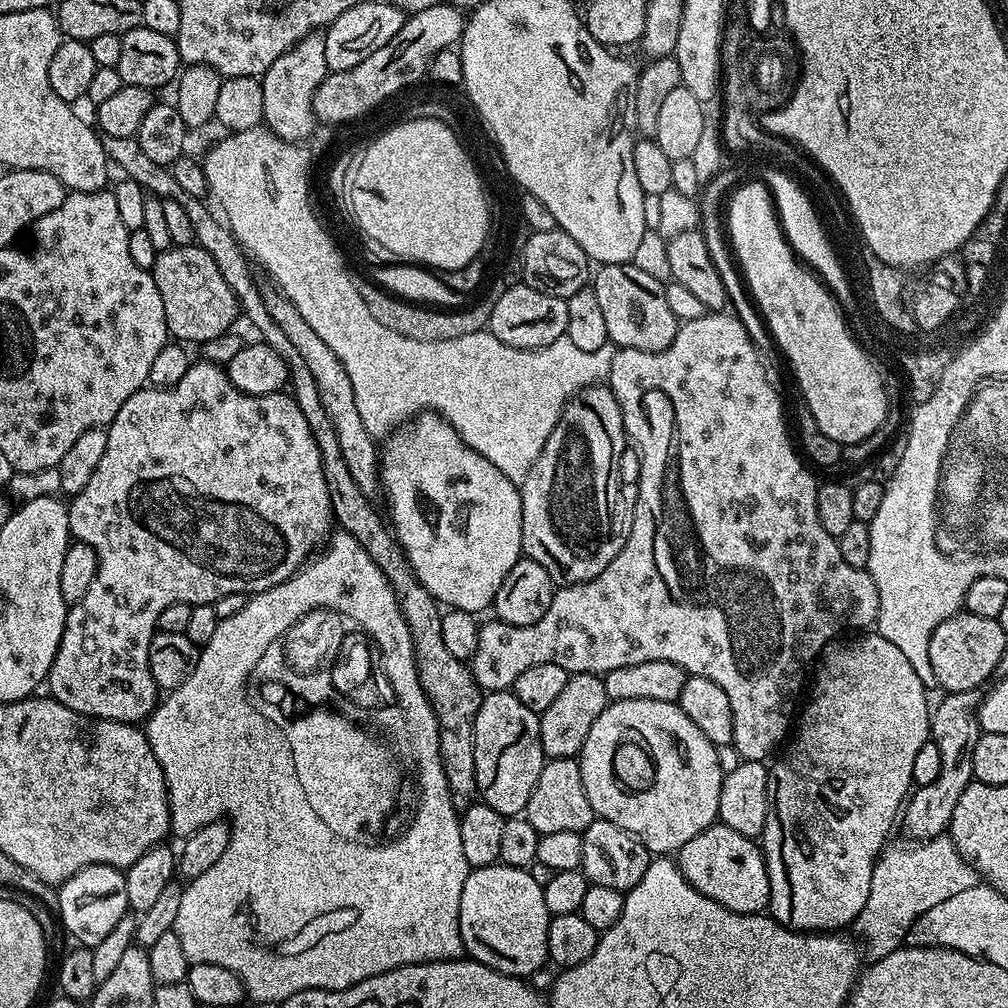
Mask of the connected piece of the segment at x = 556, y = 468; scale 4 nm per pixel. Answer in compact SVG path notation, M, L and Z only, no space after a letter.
M597 382L581 388L562 410L559 422L554 426L542 454L530 466L524 483L519 485L522 502L523 555L543 566L550 574L553 585L590 582L618 558L618 550L626 546L630 534L634 500L624 493L624 480L620 477L620 459L624 456L626 433L622 422L622 410L618 398L607 383Z

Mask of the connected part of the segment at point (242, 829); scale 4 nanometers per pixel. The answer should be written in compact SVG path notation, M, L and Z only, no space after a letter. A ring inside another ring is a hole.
M343 530L333 531L323 551L313 555L304 567L299 568L290 579L278 586L270 586L270 590L262 590L249 595L246 606L242 610L238 610L238 614L220 621L218 630L214 630L214 635L210 637L210 642L202 645L198 666L194 666L194 674L190 674L190 678L186 678L186 682L182 682L182 686L171 689L165 696L168 697L165 700L163 697L157 703L151 716L148 717L146 731L150 750L154 750L154 758L158 758L158 766L162 766L162 774L166 778L168 809L172 823L171 835L187 838L202 826L225 818L230 821L232 826L230 846L226 846L226 854L222 854L222 858L218 858L218 862L214 862L214 866L210 866L210 870L206 870L206 874L189 880L183 885L182 903L178 905L178 918L174 918L172 931L178 934L178 942L182 942L182 951L186 954L189 965L226 966L226 970L234 970L234 974L240 976L240 981L244 983L244 990L249 1001L253 1000L257 1005L262 1002L270 1002L273 1006L276 1006L289 1000L294 994L305 992L311 988L326 988L329 990L349 988L366 978L374 978L378 974L401 968L407 964L458 960L465 955L462 934L460 933L460 903L462 902L462 886L466 886L466 878L470 869L466 862L466 853L462 850L460 812L452 801L450 782L446 782L446 770L442 770L438 718L434 714L432 704L422 690L420 671L416 665L414 638L410 634L410 626L406 626L406 618L402 618L398 598L394 594L386 574L382 574L382 570L378 570L378 562L374 562L374 558L370 558L370 554L366 554L366 550L358 542L358 538L354 538L351 533ZM318 608L328 608L330 611L340 612L343 616L352 617L353 625L368 636L377 653L380 651L380 658L378 654L379 667L386 678L389 679L390 686L396 685L400 702L407 712L407 724L412 737L412 745L416 748L416 754L420 760L420 775L416 777L416 788L418 794L420 792L420 801L416 804L416 813L413 814L408 829L406 829L406 824L399 835L383 842L380 846L374 846L370 842L340 844L340 840L332 840L332 828L324 828L324 824L320 824L320 820L316 820L316 816L312 816L312 808L308 808L308 804L304 804L304 796L300 796L300 784L296 784L296 780L292 780L292 760L288 760L288 748L284 748L284 732L294 730L297 720L311 719L312 716L316 715L316 712L324 712L324 704L332 704L332 688L328 688L328 672L296 672L295 666L288 664L283 668L276 668L276 664L286 660L286 644L289 643L288 631L302 617ZM256 630L274 632L274 634L282 633L277 641L277 646L274 647L276 652L274 655L267 655L264 664L259 664L260 655L256 656ZM257 715L263 715L265 723L268 724L268 729L270 729L270 734L280 736L279 742L256 742Z

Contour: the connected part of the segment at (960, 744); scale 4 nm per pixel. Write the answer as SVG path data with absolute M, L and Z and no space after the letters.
M949 692L940 705L930 712L930 738L938 746L942 754L942 770L938 770L938 778L930 782L930 786L916 788L907 797L902 808L902 824L904 820L905 837L916 842L927 842L935 836L943 836L949 831L954 806L958 806L958 798L973 783L972 755L978 738L982 735L980 723L976 720L976 710L980 706L981 693Z

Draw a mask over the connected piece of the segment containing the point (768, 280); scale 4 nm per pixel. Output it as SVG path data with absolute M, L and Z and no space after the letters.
M745 182L736 188L726 204L726 235L730 241L731 251L738 261L738 268L742 273L743 279L746 281L747 291L750 293L751 299L754 301L760 315L763 317L763 321L771 333L775 347L784 356L785 354L788 355L788 360L792 363L793 370L796 371L796 380L800 383L801 394L804 395L803 403L814 414L814 418L818 422L822 434L826 434L826 438L834 438L834 442L838 442L841 446L853 444L870 434L874 434L874 430L878 430L878 426L882 426L882 422L888 413L886 401L881 396L880 384L877 383L877 376L873 373L872 368L865 363L864 356L853 347L852 341L848 340L848 336L844 335L844 328L841 328L841 317L843 314L839 312L839 309L832 308L833 303L831 300L828 300L828 296L824 295L824 288L816 288L816 280L812 280L812 276L804 276L804 272L800 272L800 268L796 268L796 263L792 261L792 256L788 256L788 248L784 248L784 240L780 240L780 232L776 232L776 220L772 220L773 196L769 192L767 185L763 182L752 183Z

